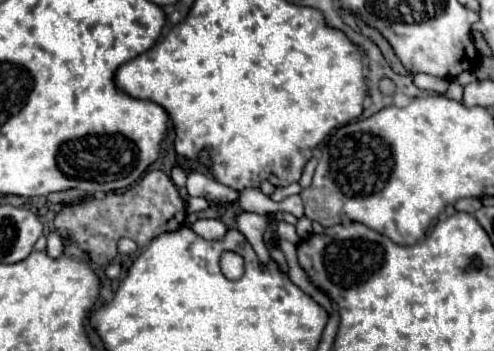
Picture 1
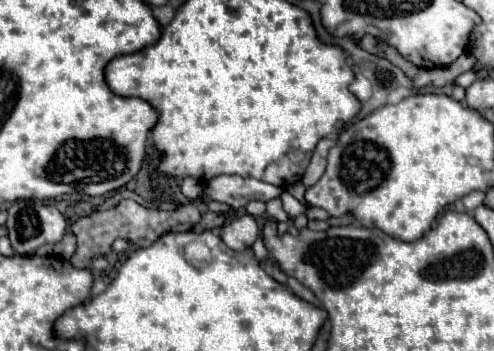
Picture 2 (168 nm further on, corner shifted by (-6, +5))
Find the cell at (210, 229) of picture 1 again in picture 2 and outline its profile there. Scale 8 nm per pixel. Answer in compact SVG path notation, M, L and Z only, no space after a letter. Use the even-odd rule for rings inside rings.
M244 215L234 219L232 223L224 225L220 229L220 239L234 251L244 251L250 249L254 245L254 241L258 239L258 223L252 215Z

